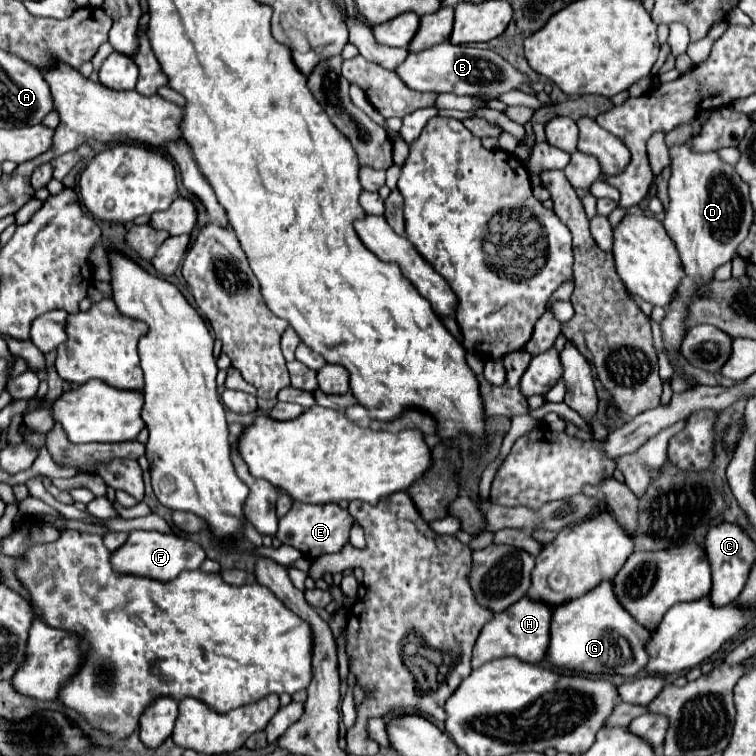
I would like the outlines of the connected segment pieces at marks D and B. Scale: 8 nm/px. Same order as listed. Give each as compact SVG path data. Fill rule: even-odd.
M688 143L670 149L672 155L672 177L670 177L670 207L664 217L664 227L674 241L686 277L678 285L674 299L662 321L658 321L662 331L662 343L670 361L680 355L680 345L686 335L686 317L690 299L714 279L714 271L732 261L738 245L748 235L752 225L752 205L748 203L748 185L736 175L734 167L722 163L714 151L694 153Z
M442 43L426 51L408 53L404 63L400 63L394 71L406 87L414 91L434 91L434 93L456 93L456 95L500 95L516 89L518 85L528 85L526 75L516 71L510 63L506 63L500 55L488 49L476 47L458 47L452 43Z

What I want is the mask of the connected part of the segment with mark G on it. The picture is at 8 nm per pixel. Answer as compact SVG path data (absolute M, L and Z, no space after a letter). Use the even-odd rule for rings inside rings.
M606 579L586 595L556 607L548 661L558 669L632 677L648 663L648 641L650 631L636 623L636 619L620 605L614 593L614 583Z

